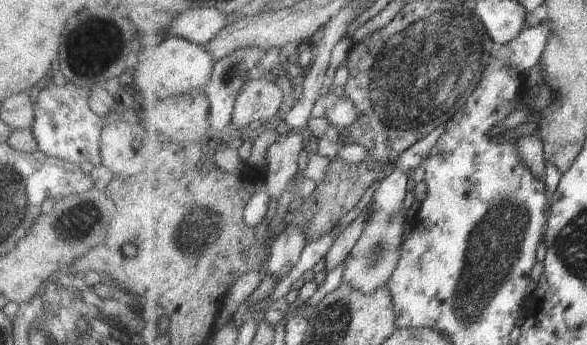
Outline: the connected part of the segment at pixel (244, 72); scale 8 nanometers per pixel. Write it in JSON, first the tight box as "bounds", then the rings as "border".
{"bounds":[205,47,265,139],"border":[[[245,47],[236,50],[230,55],[224,56],[222,59],[216,60],[213,65],[213,82],[210,82],[205,90],[210,102],[210,121],[211,134],[210,137],[223,139],[229,133],[229,124],[232,121],[234,106],[237,97],[244,88],[250,76],[258,72],[259,60],[263,56],[265,50],[257,47]]]}

